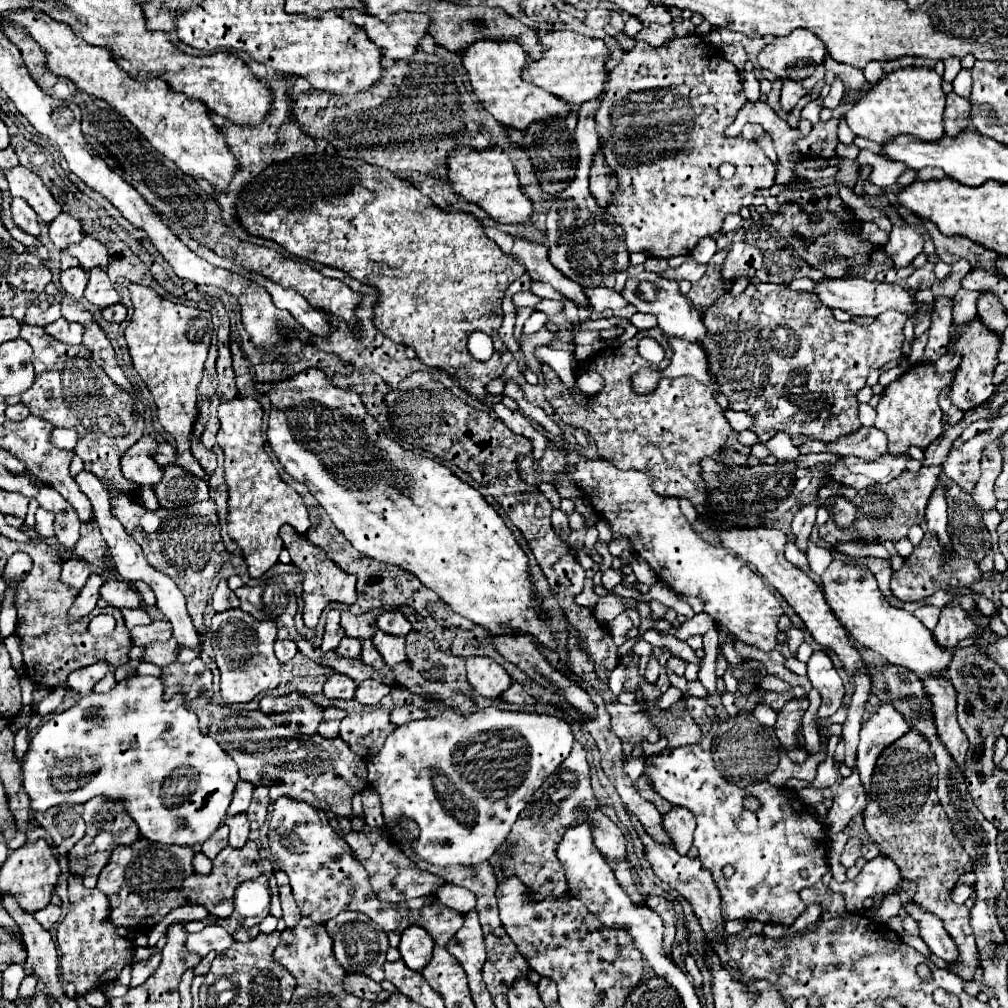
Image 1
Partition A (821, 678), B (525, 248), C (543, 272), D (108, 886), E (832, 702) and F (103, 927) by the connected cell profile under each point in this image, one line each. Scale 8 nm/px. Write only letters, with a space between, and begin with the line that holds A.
A E
B C
D
F

